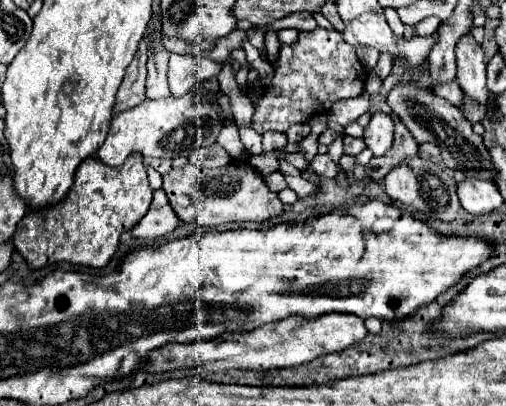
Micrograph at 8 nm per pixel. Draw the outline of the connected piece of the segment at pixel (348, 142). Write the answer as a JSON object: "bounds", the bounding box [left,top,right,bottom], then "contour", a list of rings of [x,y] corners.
{"bounds":[343,135,365,155],"contour":[[[345,135],[343,143],[345,143],[345,153],[347,155],[359,155],[365,149],[365,141],[363,139],[355,139],[355,137],[349,137],[349,135]]]}

